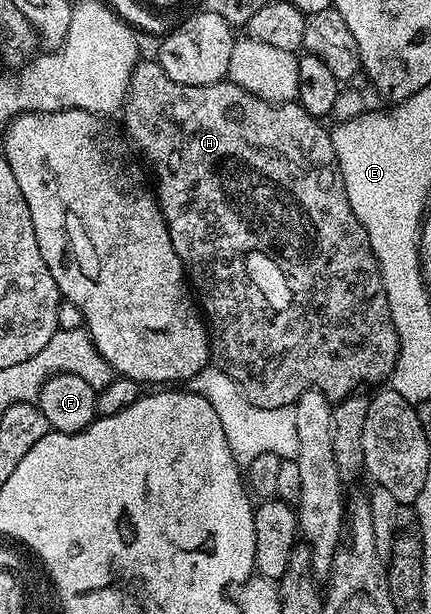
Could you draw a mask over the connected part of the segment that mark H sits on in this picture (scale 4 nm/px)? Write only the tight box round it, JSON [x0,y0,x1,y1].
[122,58,399,408]

